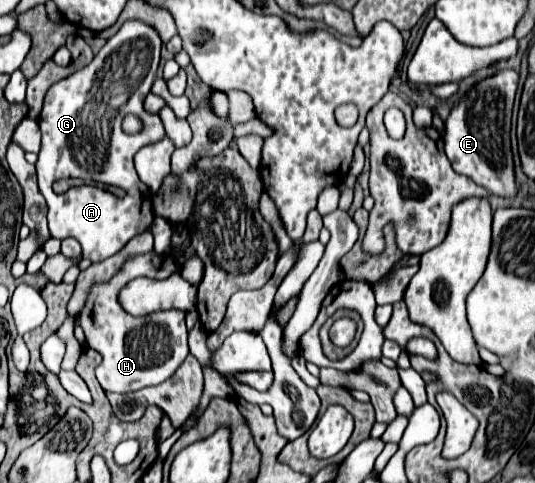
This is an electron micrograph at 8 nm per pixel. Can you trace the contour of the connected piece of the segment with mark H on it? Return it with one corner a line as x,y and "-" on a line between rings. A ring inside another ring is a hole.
155,251
129,257
121,269
107,281
95,283
87,291
87,301
79,313
79,325
85,331
87,347
101,353
103,361
95,369
95,377
105,391
127,393
139,391
149,385
163,383
189,355
185,313
179,309
155,311
143,317
133,317
117,303
119,289
135,277
171,277
177,271
177,259
173,253
157,255

